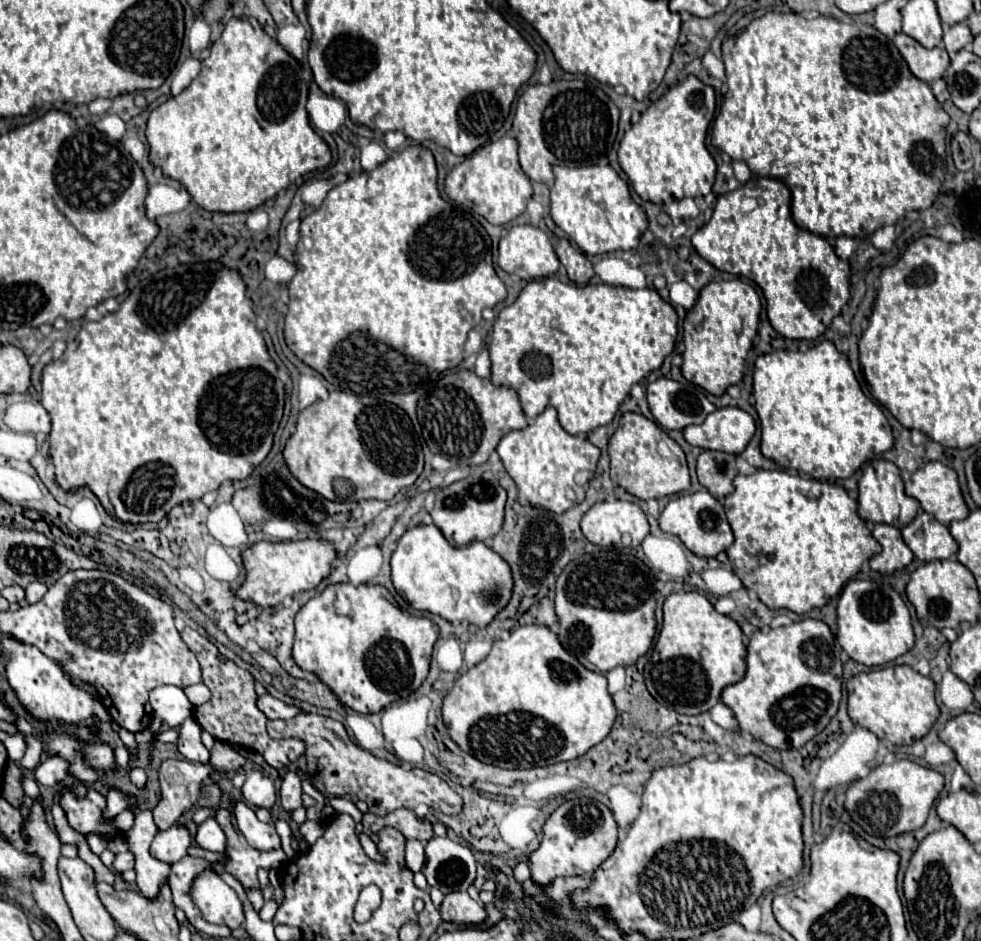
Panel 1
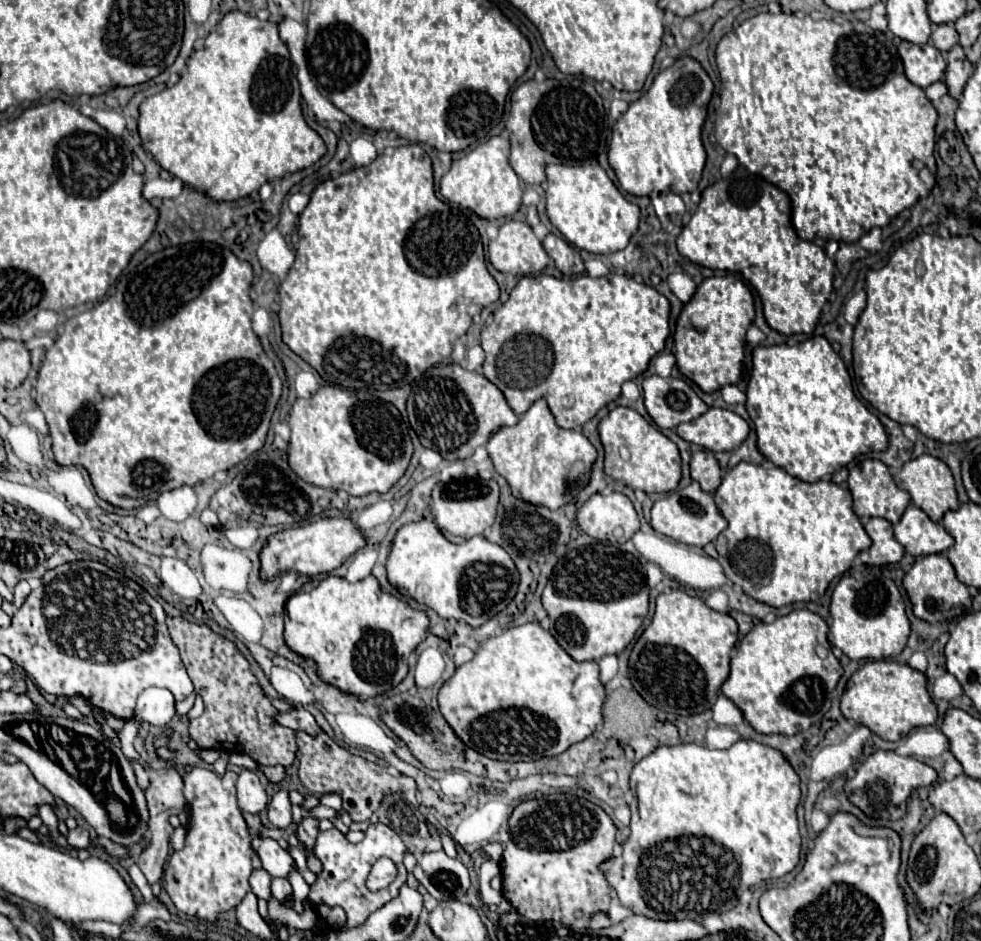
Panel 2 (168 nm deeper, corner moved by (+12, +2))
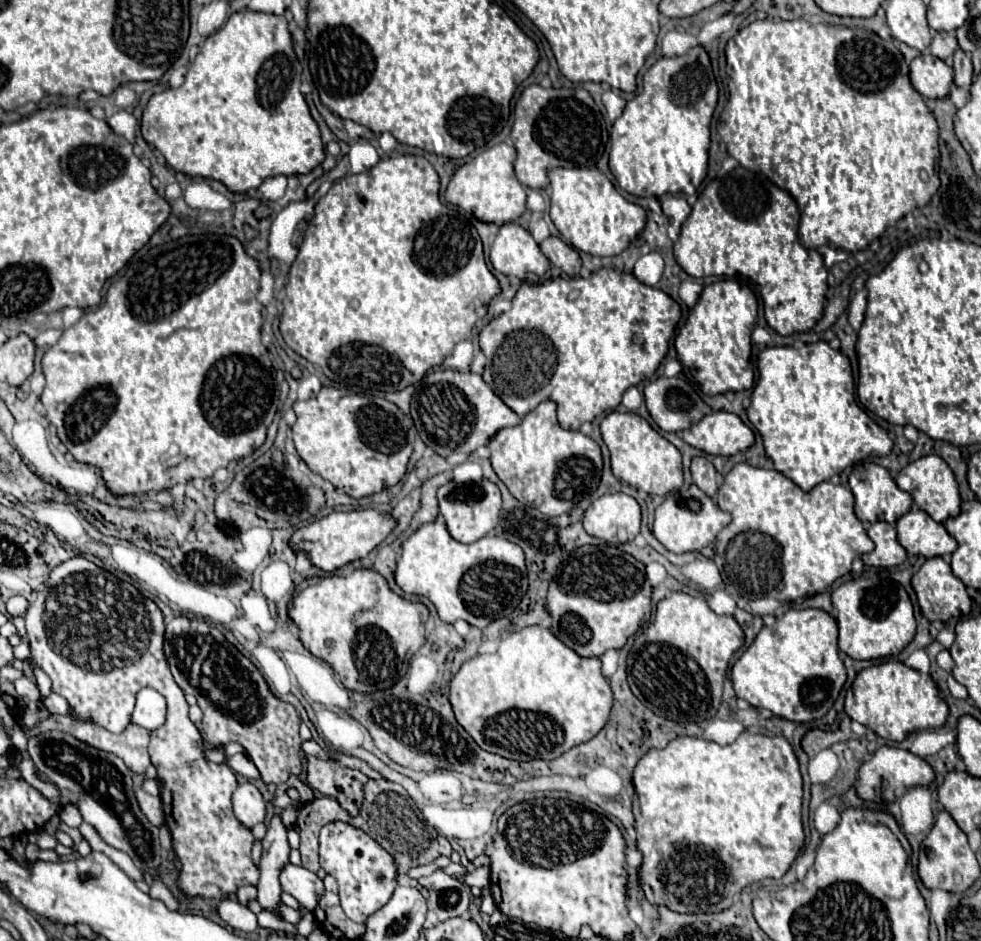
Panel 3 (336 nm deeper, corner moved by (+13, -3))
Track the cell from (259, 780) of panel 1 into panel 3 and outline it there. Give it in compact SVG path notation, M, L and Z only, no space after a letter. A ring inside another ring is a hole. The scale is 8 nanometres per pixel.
M245 782L245 784L237 786L237 790L233 792L233 812L235 812L237 820L247 828L253 828L255 824L263 822L265 800L263 800L261 792L255 788L255 784Z

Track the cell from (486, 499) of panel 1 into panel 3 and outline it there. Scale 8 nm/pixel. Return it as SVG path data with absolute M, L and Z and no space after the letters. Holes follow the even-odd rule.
M489 480L471 482L471 484L449 482L439 488L437 498L439 498L439 512L443 514L443 518L447 522L447 530L459 542L465 542L465 544L475 542L479 538L487 536L489 532L493 532L499 522L501 492L499 492L497 484L493 484Z

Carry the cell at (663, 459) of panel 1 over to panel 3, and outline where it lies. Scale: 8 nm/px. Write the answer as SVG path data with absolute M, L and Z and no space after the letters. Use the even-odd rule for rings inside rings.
M609 412L601 422L601 434L611 452L613 474L619 480L629 482L637 490L659 496L665 496L681 488L683 466L679 450L669 440L665 440L657 430L653 430L645 418L641 418L635 412Z

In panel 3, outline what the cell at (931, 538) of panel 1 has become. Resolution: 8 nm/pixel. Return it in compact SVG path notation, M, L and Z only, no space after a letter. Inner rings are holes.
M911 510L897 520L897 538L907 554L913 556L947 556L957 548L955 538L945 530L945 526L935 522L923 510Z

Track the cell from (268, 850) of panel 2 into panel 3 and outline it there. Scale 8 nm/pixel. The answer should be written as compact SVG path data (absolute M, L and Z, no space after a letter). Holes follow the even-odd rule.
M293 864L285 866L285 870L281 872L281 886L283 892L289 892L309 912L317 908L325 892L323 880L315 872Z

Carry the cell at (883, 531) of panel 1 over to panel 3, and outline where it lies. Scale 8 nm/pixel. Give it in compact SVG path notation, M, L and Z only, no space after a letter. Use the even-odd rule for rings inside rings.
M875 522L869 526L869 538L875 542L875 550L863 554L863 562L867 566L899 566L905 562L907 552L897 540L897 532L889 522Z

